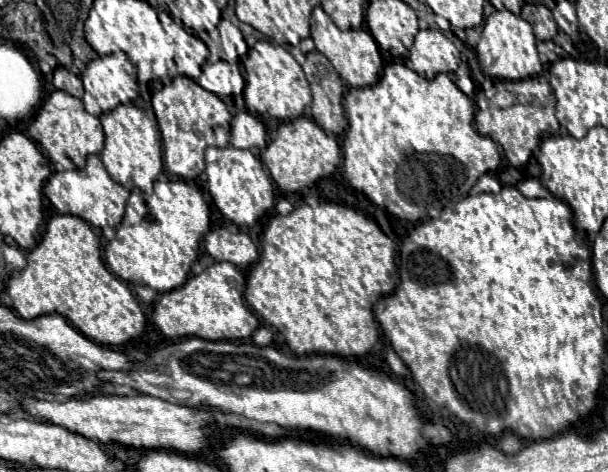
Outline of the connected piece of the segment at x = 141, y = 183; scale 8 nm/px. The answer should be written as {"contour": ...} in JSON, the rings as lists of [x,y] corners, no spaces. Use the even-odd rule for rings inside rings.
{"contour":[[[118,105],[108,113],[100,115],[104,127],[104,149],[100,159],[114,181],[124,185],[126,189],[138,187],[146,193],[152,193],[152,185],[162,171],[162,137],[158,125],[138,107],[134,105]]]}

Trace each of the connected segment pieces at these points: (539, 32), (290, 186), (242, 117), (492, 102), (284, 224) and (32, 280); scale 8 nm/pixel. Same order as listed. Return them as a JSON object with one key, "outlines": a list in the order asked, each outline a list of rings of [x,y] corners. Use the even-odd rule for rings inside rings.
{"outlines":[[[[524,5],[522,7],[522,17],[534,27],[534,35],[540,41],[548,41],[558,33],[556,21],[544,5]]],[[[296,117],[280,123],[278,137],[260,153],[260,159],[270,169],[270,175],[280,189],[300,191],[336,171],[340,163],[340,145],[334,137],[324,133],[312,119]]],[[[240,111],[230,121],[230,143],[238,149],[264,149],[267,145],[264,125],[250,113]]],[[[536,77],[520,79],[520,81],[500,81],[500,83],[494,81],[490,89],[478,93],[476,105],[478,105],[478,113],[476,113],[478,131],[500,143],[506,159],[514,167],[522,167],[528,163],[532,151],[538,147],[542,139],[542,133],[554,135],[558,133],[560,127],[554,115],[556,99],[552,87]]],[[[324,200],[317,204],[318,207],[302,204],[288,215],[275,215],[270,219],[262,239],[262,255],[250,271],[244,297],[260,317],[286,337],[286,343],[296,355],[364,355],[378,339],[378,323],[372,307],[380,297],[384,297],[384,293],[392,293],[396,285],[396,245],[388,235],[384,235],[374,219],[368,219],[360,211]]],[[[56,214],[47,222],[40,243],[28,253],[28,265],[6,287],[14,311],[24,319],[60,313],[88,339],[118,347],[136,339],[146,325],[142,307],[122,279],[114,277],[102,260],[100,243],[90,225],[70,214]]]]}

